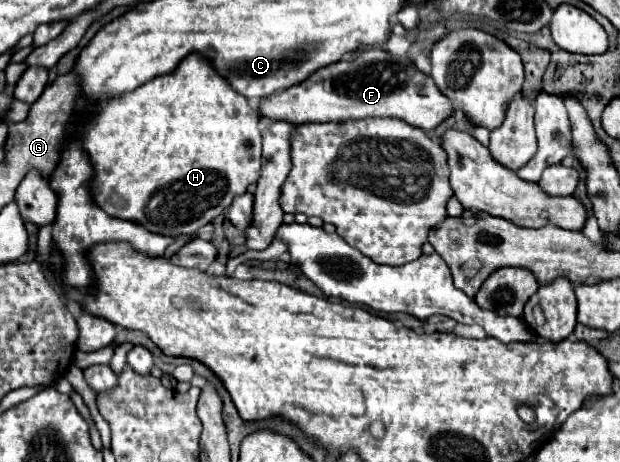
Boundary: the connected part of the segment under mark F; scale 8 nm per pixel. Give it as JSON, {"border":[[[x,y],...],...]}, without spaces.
{"border":[[[371,46],[343,58],[339,64],[317,70],[301,84],[271,94],[269,98],[261,98],[257,112],[261,118],[277,122],[287,120],[289,124],[297,126],[305,122],[345,122],[349,118],[389,116],[431,132],[453,114],[455,106],[439,92],[431,76],[419,72],[415,62],[411,60],[409,64],[407,60],[411,58],[395,58],[381,48]]]}

